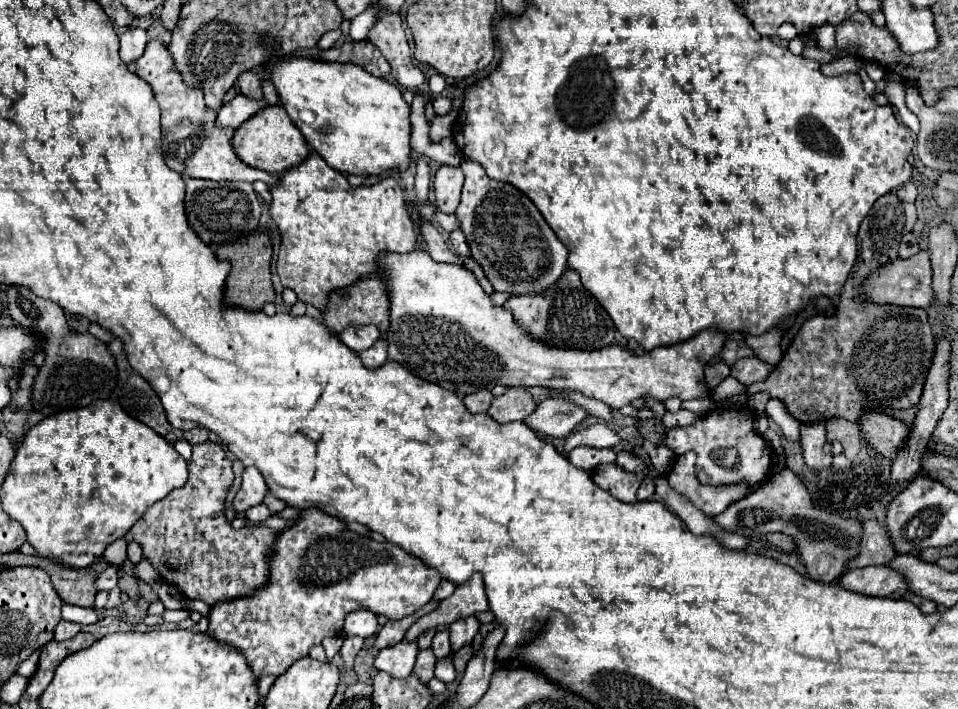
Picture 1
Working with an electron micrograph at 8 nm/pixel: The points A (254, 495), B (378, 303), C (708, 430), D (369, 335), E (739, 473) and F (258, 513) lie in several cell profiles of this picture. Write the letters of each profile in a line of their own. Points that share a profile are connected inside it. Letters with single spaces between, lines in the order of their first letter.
A
B
C E
D
F

